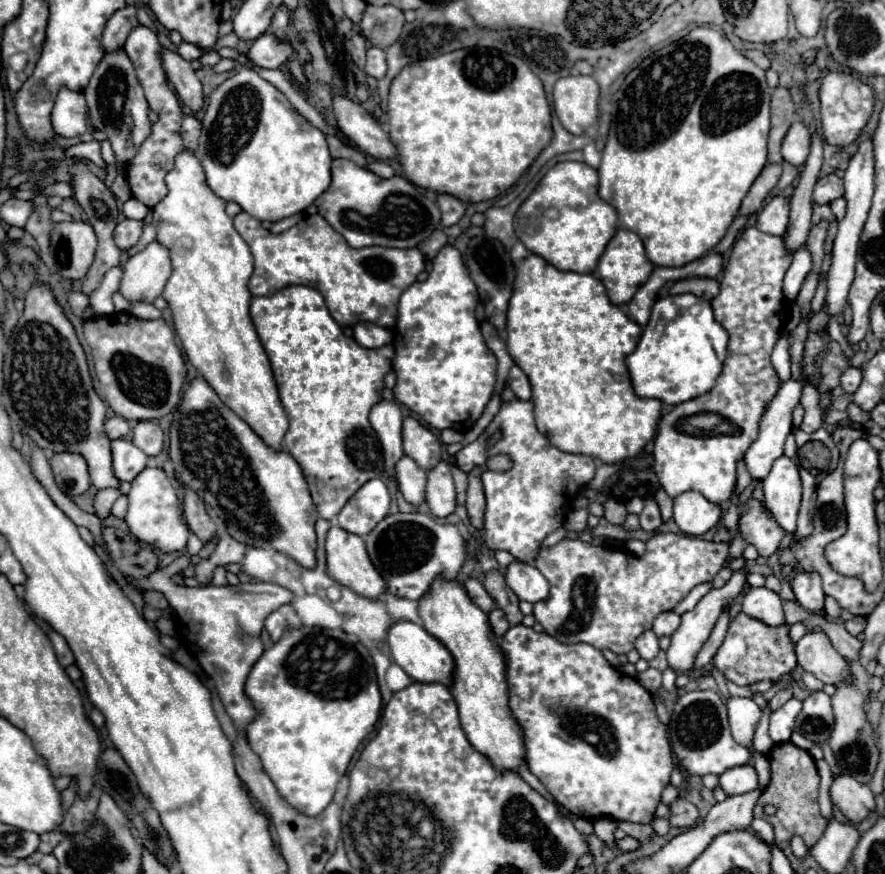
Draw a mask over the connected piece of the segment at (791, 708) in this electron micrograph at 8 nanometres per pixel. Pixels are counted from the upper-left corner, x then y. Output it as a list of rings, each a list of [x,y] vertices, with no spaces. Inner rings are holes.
[[[790,698],[782,708],[772,712],[770,716],[770,736],[776,744],[788,742],[790,734],[794,730],[794,720],[802,708],[802,702],[796,698]]]

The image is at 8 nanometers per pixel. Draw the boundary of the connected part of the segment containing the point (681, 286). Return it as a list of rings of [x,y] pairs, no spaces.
[[[684,278],[684,280],[678,280],[672,288],[670,288],[670,294],[680,294],[680,292],[692,292],[696,296],[702,296],[706,300],[712,300],[716,294],[718,294],[720,286],[716,280],[712,278]]]

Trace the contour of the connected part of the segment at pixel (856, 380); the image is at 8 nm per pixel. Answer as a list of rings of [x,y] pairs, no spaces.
[[[848,366],[842,376],[840,376],[840,386],[848,392],[848,394],[854,394],[856,388],[860,386],[860,380],[862,380],[862,370],[860,368],[854,368],[854,366]]]

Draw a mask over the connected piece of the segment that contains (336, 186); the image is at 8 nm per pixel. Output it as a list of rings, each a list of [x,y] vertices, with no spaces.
[[[344,158],[332,160],[332,184],[316,198],[316,206],[326,222],[342,234],[352,248],[414,248],[440,226],[438,206],[406,178],[394,176],[384,180]]]

